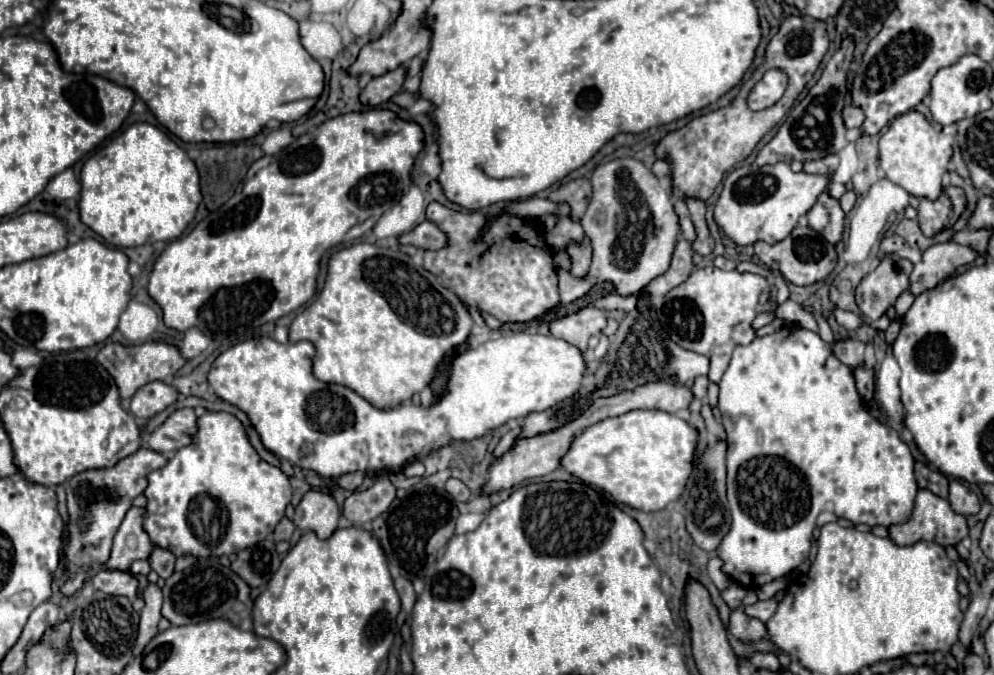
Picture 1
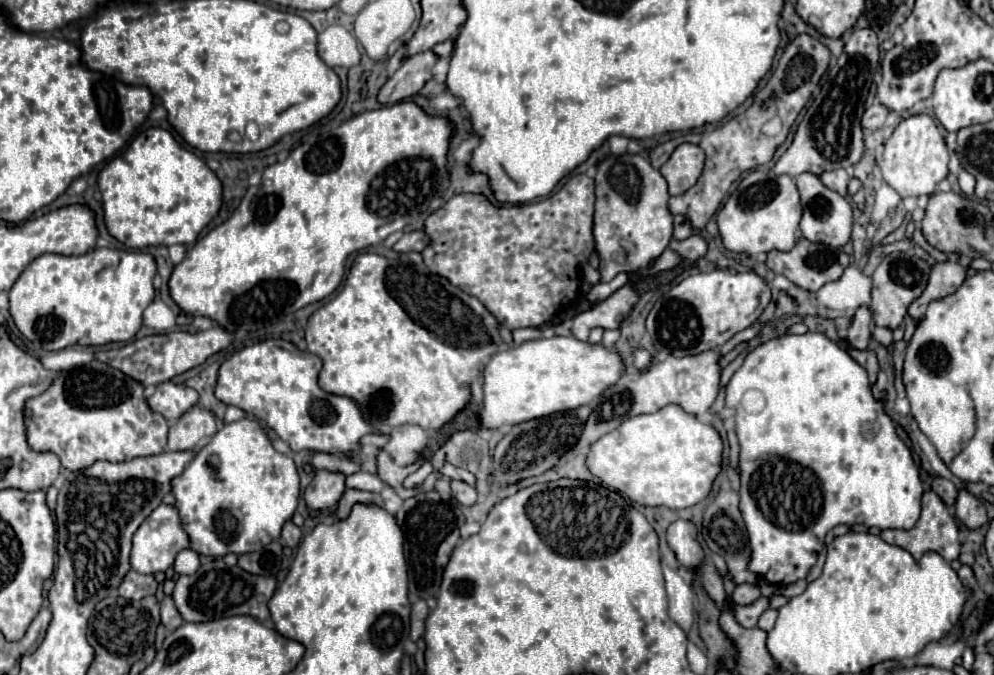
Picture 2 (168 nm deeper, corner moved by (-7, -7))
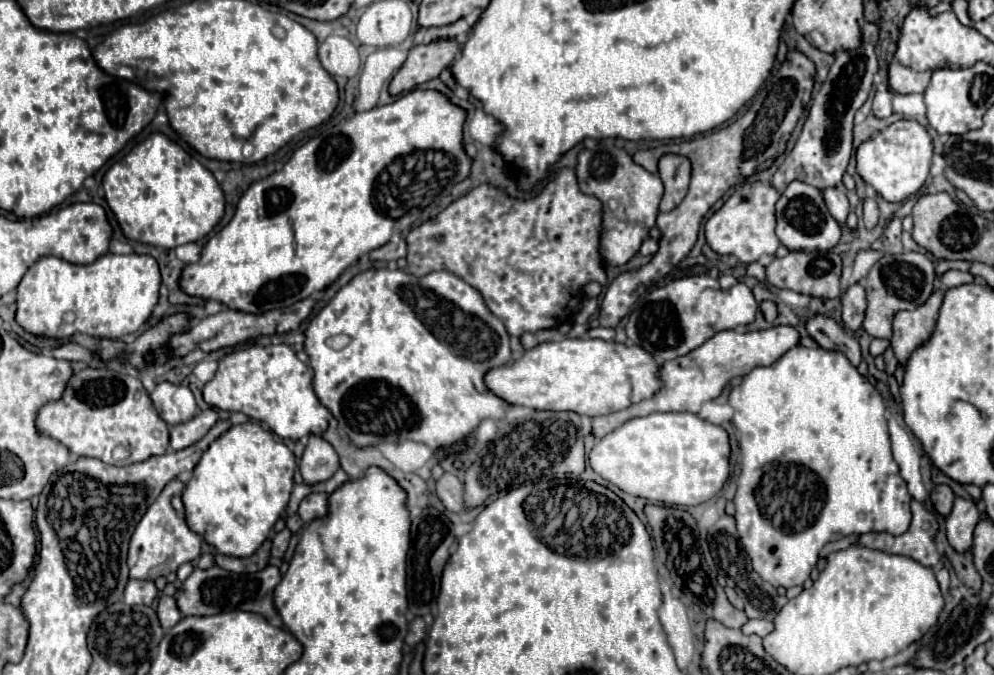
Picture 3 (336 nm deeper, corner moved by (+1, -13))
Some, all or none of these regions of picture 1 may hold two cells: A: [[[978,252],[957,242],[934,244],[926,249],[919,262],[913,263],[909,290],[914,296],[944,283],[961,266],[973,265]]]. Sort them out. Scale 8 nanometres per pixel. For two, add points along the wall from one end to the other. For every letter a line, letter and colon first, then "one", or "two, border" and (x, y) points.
A: one

